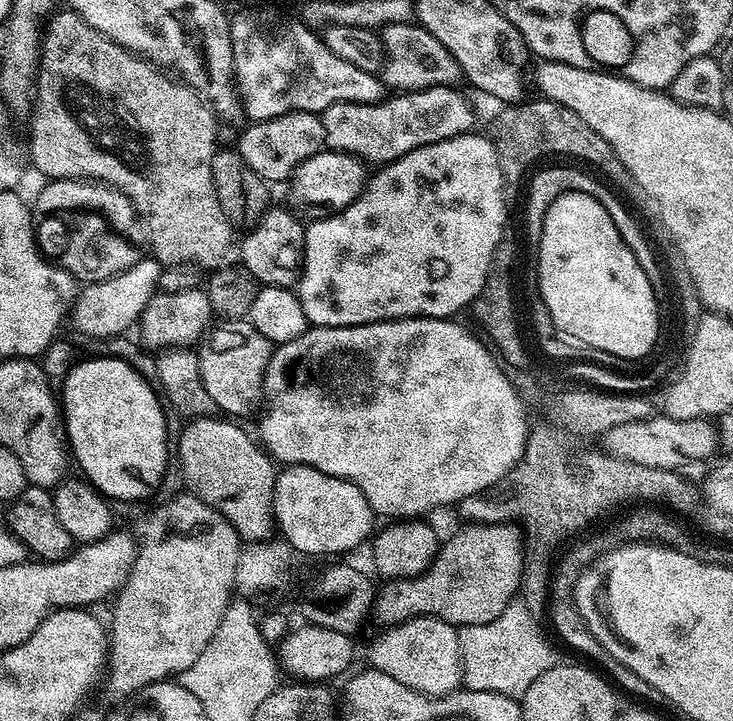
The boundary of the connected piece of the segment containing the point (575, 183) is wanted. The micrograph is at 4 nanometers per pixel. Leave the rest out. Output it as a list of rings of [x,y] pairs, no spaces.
[[[568,166],[567,168],[544,168],[532,180],[532,185],[528,188],[528,232],[532,238],[539,238],[542,234],[542,226],[544,225],[544,212],[554,202],[554,198],[558,198],[567,192],[577,192],[578,194],[590,194],[590,198],[594,198],[594,202],[599,202],[602,210],[606,210],[606,214],[610,214],[610,222],[614,222],[614,226],[618,226],[618,234],[622,234],[622,242],[626,242],[626,246],[630,250],[630,254],[634,254],[634,258],[638,262],[638,266],[644,264],[642,270],[646,274],[646,278],[652,276],[652,280],[656,280],[656,284],[660,284],[660,276],[656,276],[656,264],[652,264],[652,256],[648,256],[648,250],[653,245],[649,238],[644,237],[644,232],[640,229],[640,224],[635,220],[633,213],[626,207],[623,199],[619,199],[611,192],[609,185],[602,182],[600,187],[596,188],[600,180],[594,184],[592,182],[597,178],[595,175],[583,171],[580,176],[576,173],[580,170],[576,166]]]

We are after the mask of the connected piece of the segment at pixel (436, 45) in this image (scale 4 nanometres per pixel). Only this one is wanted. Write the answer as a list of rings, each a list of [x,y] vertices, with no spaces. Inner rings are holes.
[[[415,22],[385,24],[378,32],[378,48],[382,53],[378,75],[384,81],[385,89],[403,94],[420,92],[424,88],[447,88],[461,83],[462,73],[450,50],[446,50],[446,46],[442,46],[434,34]]]

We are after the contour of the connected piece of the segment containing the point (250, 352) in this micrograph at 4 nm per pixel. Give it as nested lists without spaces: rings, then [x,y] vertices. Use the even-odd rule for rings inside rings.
[[[247,319],[220,320],[205,331],[198,341],[196,357],[206,394],[210,394],[213,405],[221,413],[241,418],[251,410],[256,399],[261,399],[264,370],[273,351],[273,344],[262,338],[262,334],[258,334],[258,330],[254,330]]]

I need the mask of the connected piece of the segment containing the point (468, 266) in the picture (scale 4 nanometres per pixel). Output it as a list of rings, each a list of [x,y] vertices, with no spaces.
[[[475,131],[465,132],[442,142],[418,146],[402,158],[377,167],[364,185],[364,193],[350,206],[323,220],[311,221],[304,230],[304,263],[298,281],[298,295],[302,310],[309,325],[317,328],[349,328],[359,324],[377,324],[379,320],[409,320],[411,316],[430,316],[433,318],[452,318],[464,307],[472,306],[478,298],[487,274],[492,270],[493,256],[499,240],[506,231],[504,223],[508,220],[508,204],[504,201],[506,185],[498,168],[498,157],[491,139],[487,135],[476,136]]]

